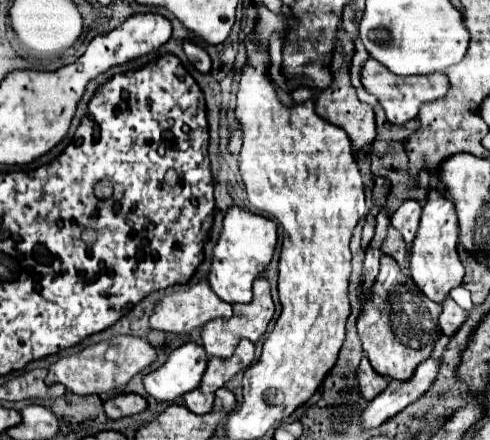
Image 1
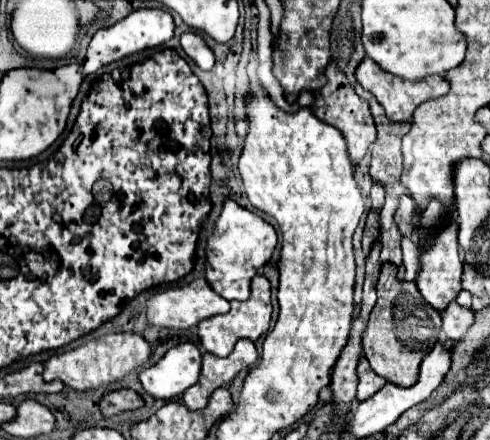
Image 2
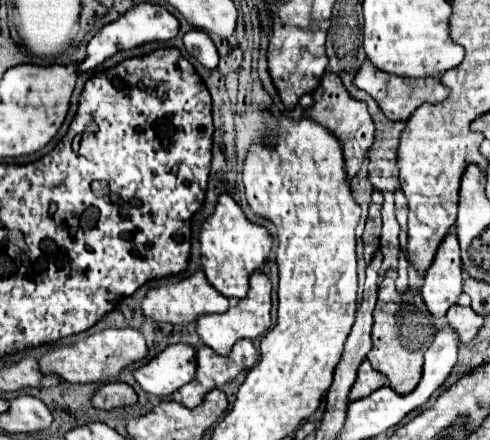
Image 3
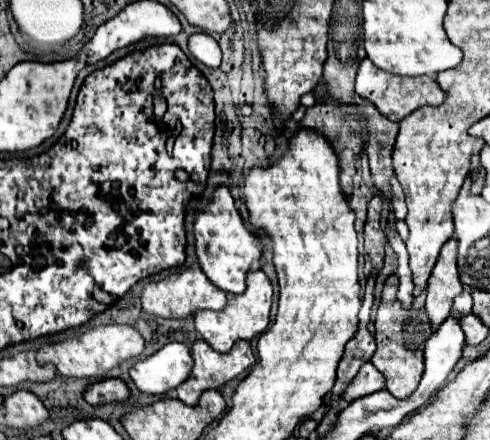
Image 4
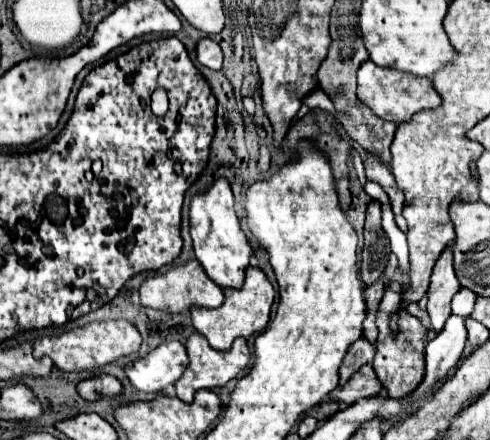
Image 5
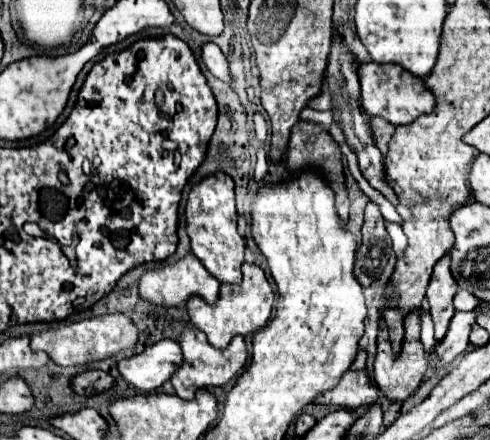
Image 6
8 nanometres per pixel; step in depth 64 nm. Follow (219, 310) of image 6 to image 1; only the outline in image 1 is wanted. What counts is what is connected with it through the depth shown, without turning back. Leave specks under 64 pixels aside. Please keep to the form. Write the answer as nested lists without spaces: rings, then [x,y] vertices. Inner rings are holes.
[[[256,278],[254,280],[254,300],[250,304],[236,304],[234,306],[234,316],[230,320],[210,320],[202,328],[202,344],[208,356],[216,358],[228,358],[236,350],[238,342],[242,338],[248,338],[250,342],[256,342],[268,328],[270,320],[274,316],[274,302],[270,296],[270,284],[266,278]]]

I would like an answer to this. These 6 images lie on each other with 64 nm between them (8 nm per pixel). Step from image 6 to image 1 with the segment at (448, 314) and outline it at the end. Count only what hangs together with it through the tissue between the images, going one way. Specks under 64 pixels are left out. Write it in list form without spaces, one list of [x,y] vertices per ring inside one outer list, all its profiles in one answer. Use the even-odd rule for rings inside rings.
[[[432,188],[422,208],[416,240],[412,242],[410,276],[416,282],[416,286],[434,302],[442,302],[448,296],[448,292],[460,286],[464,280],[464,266],[460,262],[456,246],[458,246],[458,220],[456,220],[454,202],[444,192],[436,192],[436,188]]]

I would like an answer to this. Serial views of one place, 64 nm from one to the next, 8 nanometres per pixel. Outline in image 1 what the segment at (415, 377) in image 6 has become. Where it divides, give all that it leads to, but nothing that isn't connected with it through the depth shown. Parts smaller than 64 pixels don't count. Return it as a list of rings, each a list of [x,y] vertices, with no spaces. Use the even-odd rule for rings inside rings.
[[[382,254],[380,258],[380,272],[372,284],[370,294],[360,288],[358,296],[362,300],[362,310],[356,326],[372,368],[394,380],[408,380],[416,366],[430,356],[434,344],[440,338],[438,316],[442,306],[434,300],[428,300],[420,288],[416,288],[412,278],[406,276],[398,262],[388,254]]]

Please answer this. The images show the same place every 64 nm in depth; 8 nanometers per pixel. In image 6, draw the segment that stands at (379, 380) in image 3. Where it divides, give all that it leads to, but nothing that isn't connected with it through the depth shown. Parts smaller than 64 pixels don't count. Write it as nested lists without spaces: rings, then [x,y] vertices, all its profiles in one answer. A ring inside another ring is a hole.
[[[348,370],[344,372],[340,384],[328,392],[324,392],[322,396],[316,398],[316,402],[320,404],[336,404],[342,408],[368,408],[372,406],[380,396],[380,390],[376,388],[376,384],[372,382],[370,374],[364,370]]]

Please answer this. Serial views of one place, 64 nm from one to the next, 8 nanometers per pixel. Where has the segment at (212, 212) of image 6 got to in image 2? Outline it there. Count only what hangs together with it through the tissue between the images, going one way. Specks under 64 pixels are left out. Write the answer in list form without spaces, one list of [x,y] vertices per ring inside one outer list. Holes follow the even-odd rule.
[[[234,200],[224,202],[224,210],[216,220],[216,230],[208,238],[208,264],[206,280],[212,290],[226,300],[248,300],[250,282],[270,262],[270,256],[276,248],[276,230],[272,224],[262,220],[258,214],[238,206]]]

